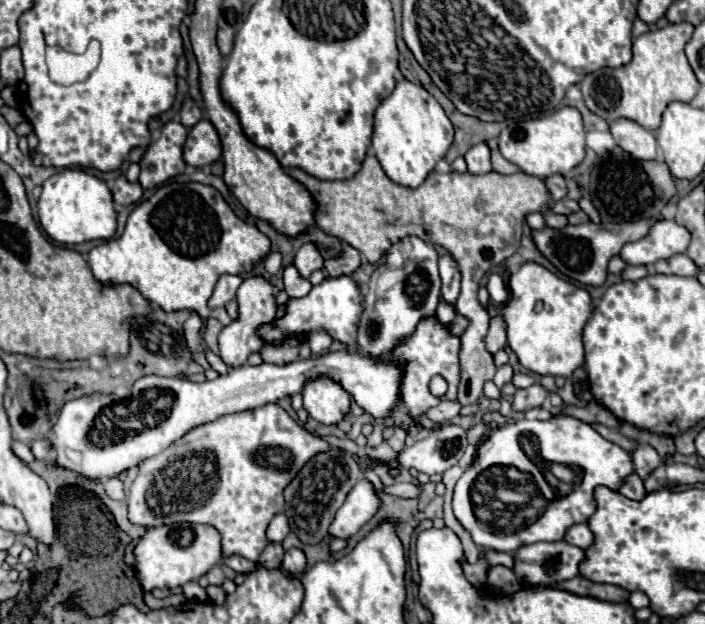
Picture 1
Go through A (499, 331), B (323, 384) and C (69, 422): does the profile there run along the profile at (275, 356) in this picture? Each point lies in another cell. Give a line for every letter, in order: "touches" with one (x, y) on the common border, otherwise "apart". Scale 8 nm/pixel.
A: apart
B: apart
C: touches (280, 365)

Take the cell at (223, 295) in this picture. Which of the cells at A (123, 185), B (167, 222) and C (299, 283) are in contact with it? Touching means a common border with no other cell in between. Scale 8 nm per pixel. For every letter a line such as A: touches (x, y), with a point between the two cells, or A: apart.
A: apart
B: touches (215, 285)
C: apart

